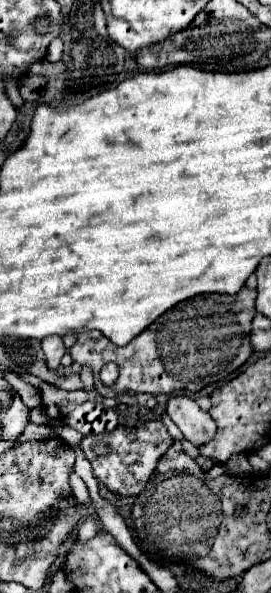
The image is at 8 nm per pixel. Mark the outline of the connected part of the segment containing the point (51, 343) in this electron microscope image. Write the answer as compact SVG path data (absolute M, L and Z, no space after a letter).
M48 337L42 341L42 349L48 361L48 367L58 367L62 355L66 353L66 347L62 343L62 337Z

